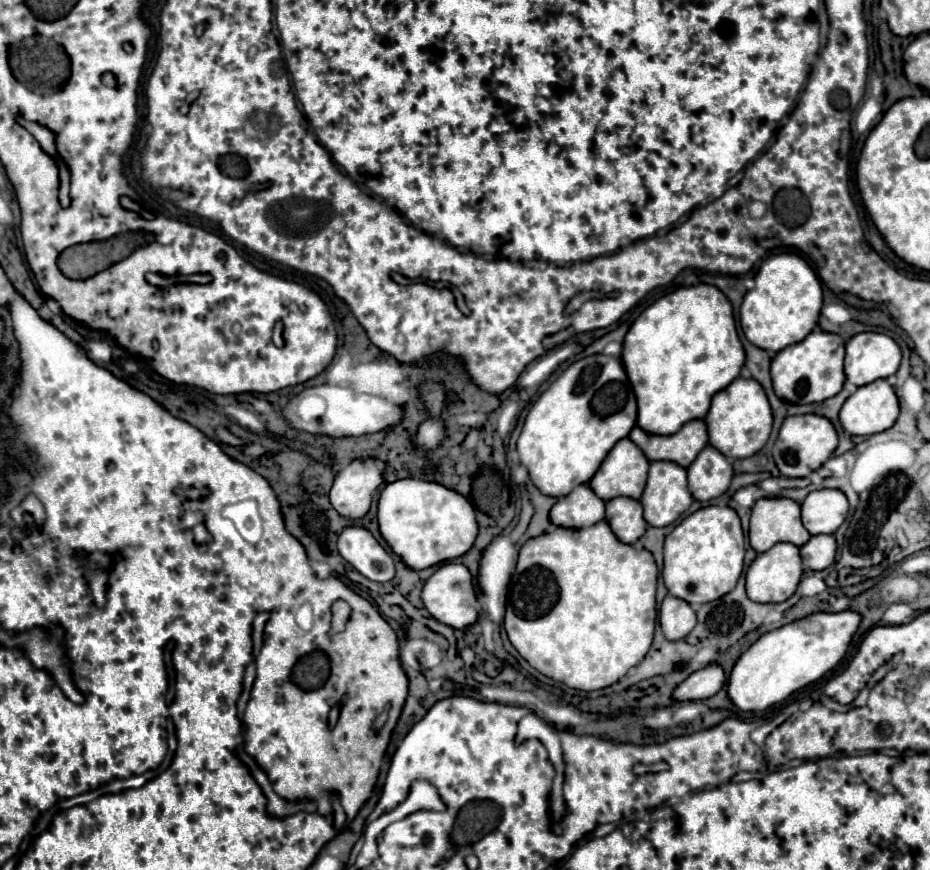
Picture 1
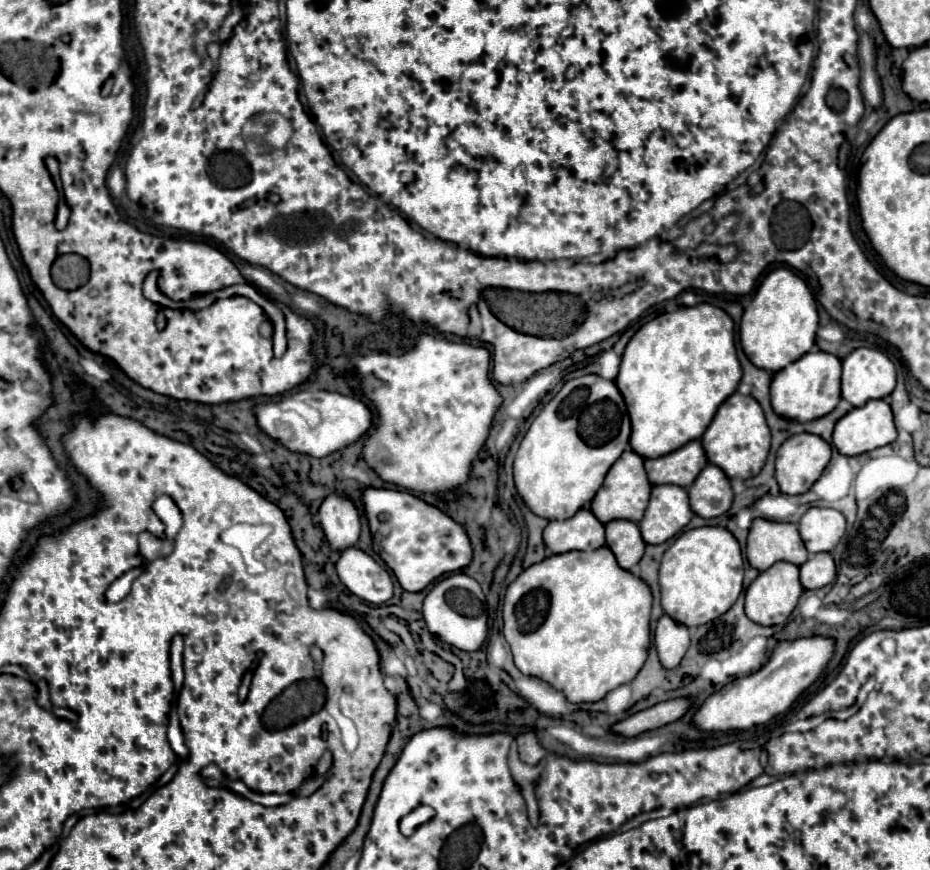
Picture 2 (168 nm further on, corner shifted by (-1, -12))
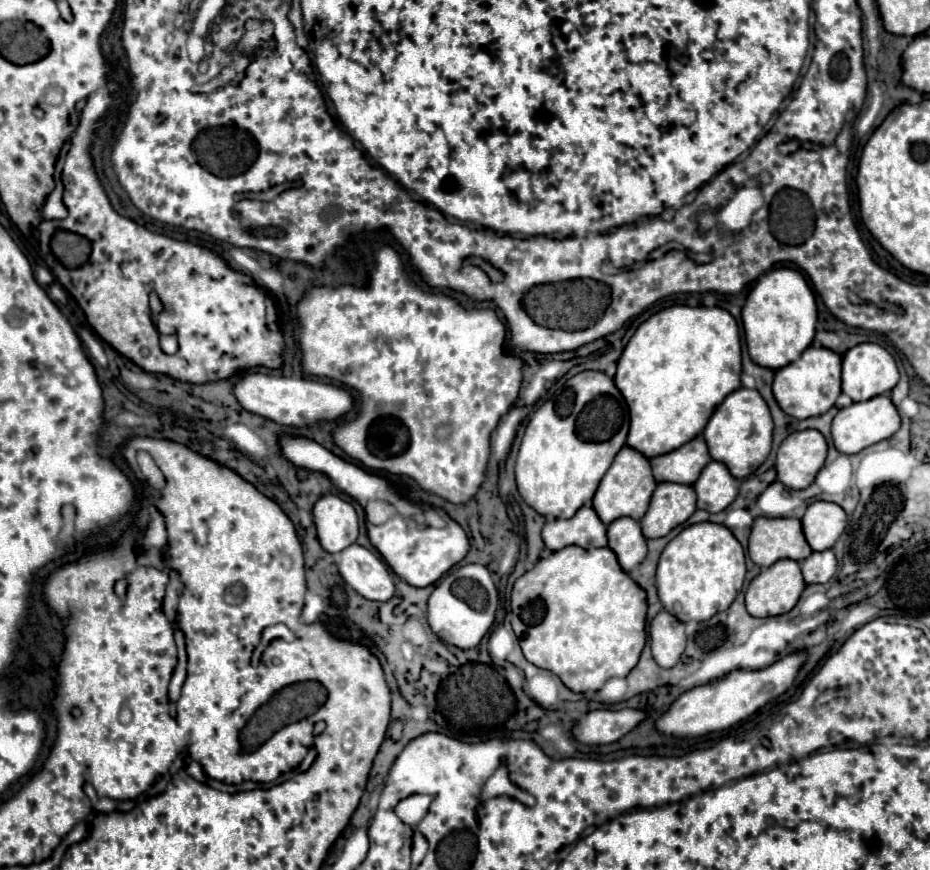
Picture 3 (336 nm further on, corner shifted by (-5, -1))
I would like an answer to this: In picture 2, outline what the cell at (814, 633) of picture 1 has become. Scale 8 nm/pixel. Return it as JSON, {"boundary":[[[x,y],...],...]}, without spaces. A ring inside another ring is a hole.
{"boundary":[[[807,637],[795,641],[781,641],[769,663],[753,675],[735,679],[721,691],[709,695],[701,707],[693,713],[691,725],[699,731],[729,731],[729,729],[751,729],[753,725],[767,723],[775,715],[787,711],[793,701],[821,675],[833,657],[835,641],[831,637]]]}

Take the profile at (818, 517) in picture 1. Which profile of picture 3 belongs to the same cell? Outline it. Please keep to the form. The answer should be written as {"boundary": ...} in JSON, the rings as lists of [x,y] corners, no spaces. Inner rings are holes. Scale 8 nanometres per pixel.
{"boundary":[[[815,500],[813,504],[807,506],[807,512],[801,518],[801,522],[809,546],[821,552],[833,548],[833,544],[839,540],[847,526],[847,514],[835,502]]]}

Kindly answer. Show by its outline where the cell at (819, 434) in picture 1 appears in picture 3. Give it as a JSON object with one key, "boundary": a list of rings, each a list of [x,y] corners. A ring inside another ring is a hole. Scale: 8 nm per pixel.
{"boundary":[[[801,430],[787,436],[777,450],[777,480],[793,490],[807,488],[821,470],[827,442],[819,430]]]}

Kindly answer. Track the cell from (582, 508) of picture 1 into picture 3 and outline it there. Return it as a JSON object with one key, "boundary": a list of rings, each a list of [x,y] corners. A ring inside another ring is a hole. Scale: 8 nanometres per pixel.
{"boundary":[[[581,506],[569,520],[551,518],[543,528],[543,542],[549,550],[561,550],[577,544],[581,548],[605,546],[605,524],[591,506]]]}

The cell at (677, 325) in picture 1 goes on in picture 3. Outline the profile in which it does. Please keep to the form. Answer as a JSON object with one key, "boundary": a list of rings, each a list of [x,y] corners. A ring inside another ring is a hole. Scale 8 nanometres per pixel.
{"boundary":[[[675,304],[645,320],[625,346],[619,362],[615,384],[629,404],[629,438],[627,444],[645,458],[653,458],[699,436],[725,396],[741,386],[741,340],[735,318],[719,306],[681,306]]]}

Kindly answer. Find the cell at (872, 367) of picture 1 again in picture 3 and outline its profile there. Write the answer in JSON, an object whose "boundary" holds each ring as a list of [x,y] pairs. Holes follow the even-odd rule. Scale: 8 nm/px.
{"boundary":[[[857,344],[843,356],[843,392],[853,402],[887,394],[897,382],[895,358],[879,344]]]}

